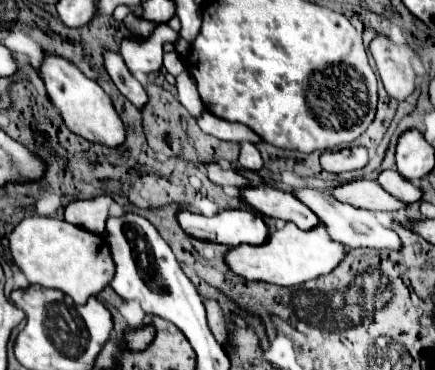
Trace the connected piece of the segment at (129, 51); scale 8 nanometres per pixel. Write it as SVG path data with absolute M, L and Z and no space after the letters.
M166 23L158 25L154 29L154 33L142 41L136 43L130 37L126 41L122 41L122 49L120 55L126 61L130 73L152 73L152 71L160 71L162 67L162 43L170 41L176 43L180 39L180 35L176 31L172 31Z

